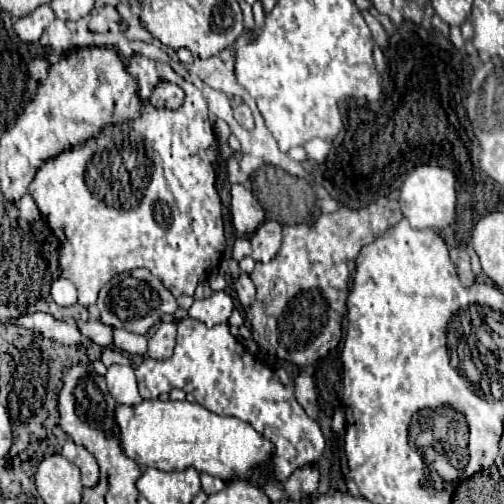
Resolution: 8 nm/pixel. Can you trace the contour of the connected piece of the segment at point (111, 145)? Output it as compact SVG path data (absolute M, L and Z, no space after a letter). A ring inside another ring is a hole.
M132 55L128 71L138 79L140 99L144 99L140 119L128 121L120 127L110 127L94 141L84 143L84 147L50 159L44 167L40 167L28 189L52 233L60 239L60 277L76 285L78 305L82 307L94 305L98 291L114 275L138 267L150 269L174 297L194 295L196 285L204 281L212 267L218 265L226 247L220 197L216 193L216 175L212 165L218 157L218 141L202 93L192 83L186 83L180 75L176 75L168 65L154 63L142 55ZM162 81L176 83L184 91L184 103L174 111L158 111L148 105L148 95Z

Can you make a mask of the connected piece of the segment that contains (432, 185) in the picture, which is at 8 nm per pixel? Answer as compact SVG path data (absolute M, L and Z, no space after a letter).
M416 167L400 189L402 215L414 229L446 229L456 219L456 189L454 173L444 167Z

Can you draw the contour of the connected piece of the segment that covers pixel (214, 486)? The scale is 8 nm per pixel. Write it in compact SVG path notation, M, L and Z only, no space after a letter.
M202 473L200 479L202 479L202 489L204 489L208 495L210 495L210 493L216 493L216 491L220 491L220 489L224 487L224 481L222 481L220 477L214 477L214 475L208 475L208 473Z

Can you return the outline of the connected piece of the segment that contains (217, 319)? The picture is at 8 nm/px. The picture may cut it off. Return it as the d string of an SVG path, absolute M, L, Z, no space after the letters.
M214 291L210 297L194 301L194 305L188 309L188 315L192 319L206 323L208 327L214 327L218 323L226 323L232 309L232 297L226 291Z

